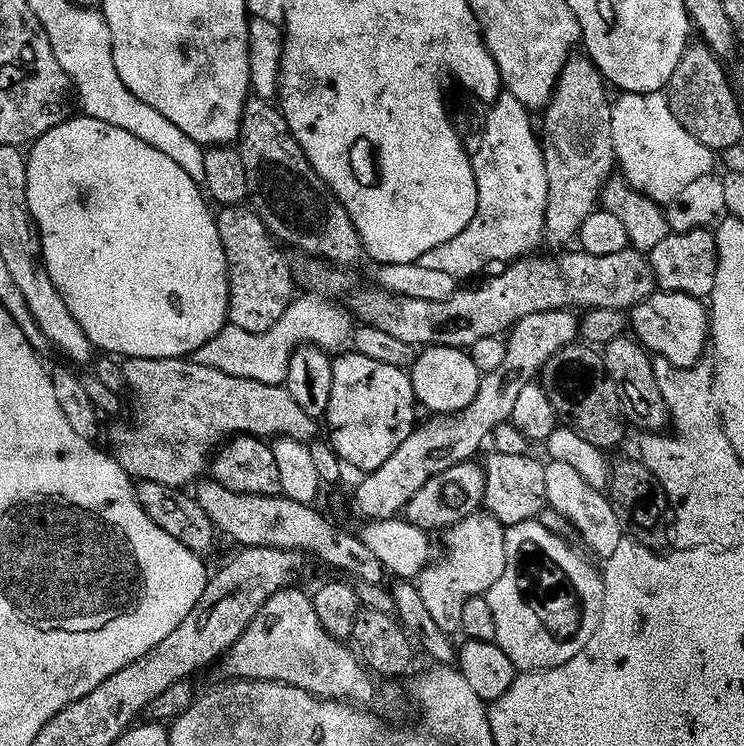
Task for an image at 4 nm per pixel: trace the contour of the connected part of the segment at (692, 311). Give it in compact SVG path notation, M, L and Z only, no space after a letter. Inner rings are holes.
M657 290L649 300L631 309L630 332L653 357L669 359L678 369L695 368L710 348L710 312L692 296Z

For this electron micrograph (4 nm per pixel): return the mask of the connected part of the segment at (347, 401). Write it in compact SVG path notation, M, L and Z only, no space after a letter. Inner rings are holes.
M355 350L349 352L349 356L340 354L332 361L334 386L330 389L330 406L326 423L328 423L328 432L332 435L330 443L333 450L340 455L341 461L349 469L357 468L360 474L367 474L378 470L378 466L390 462L394 450L398 450L398 446L402 446L402 442L406 442L406 438L412 436L418 424L416 421L418 405L412 377L405 369L374 362L374 358L366 358Z

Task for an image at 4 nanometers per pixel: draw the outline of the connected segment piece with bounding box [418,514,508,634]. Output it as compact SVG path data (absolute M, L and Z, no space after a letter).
M477 514L447 529L442 539L448 547L448 557L432 562L418 577L418 587L426 607L441 630L449 634L460 632L462 610L475 596L487 597L488 591L506 574L506 528L489 514Z

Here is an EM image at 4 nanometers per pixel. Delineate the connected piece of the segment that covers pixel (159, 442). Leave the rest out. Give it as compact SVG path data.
M192 358L182 360L125 359L122 367L128 379L131 395L136 395L136 425L126 429L117 438L114 458L133 481L157 483L188 490L204 476L203 472L209 471L217 453L227 445L229 440L237 436L283 438L303 442L312 442L317 439L317 421L312 420L310 414L306 414L306 410L298 406L298 402L294 402L287 387L266 386L262 382L250 382L246 378L230 378L230 374L222 374L222 370L214 370L210 366L197 364Z

